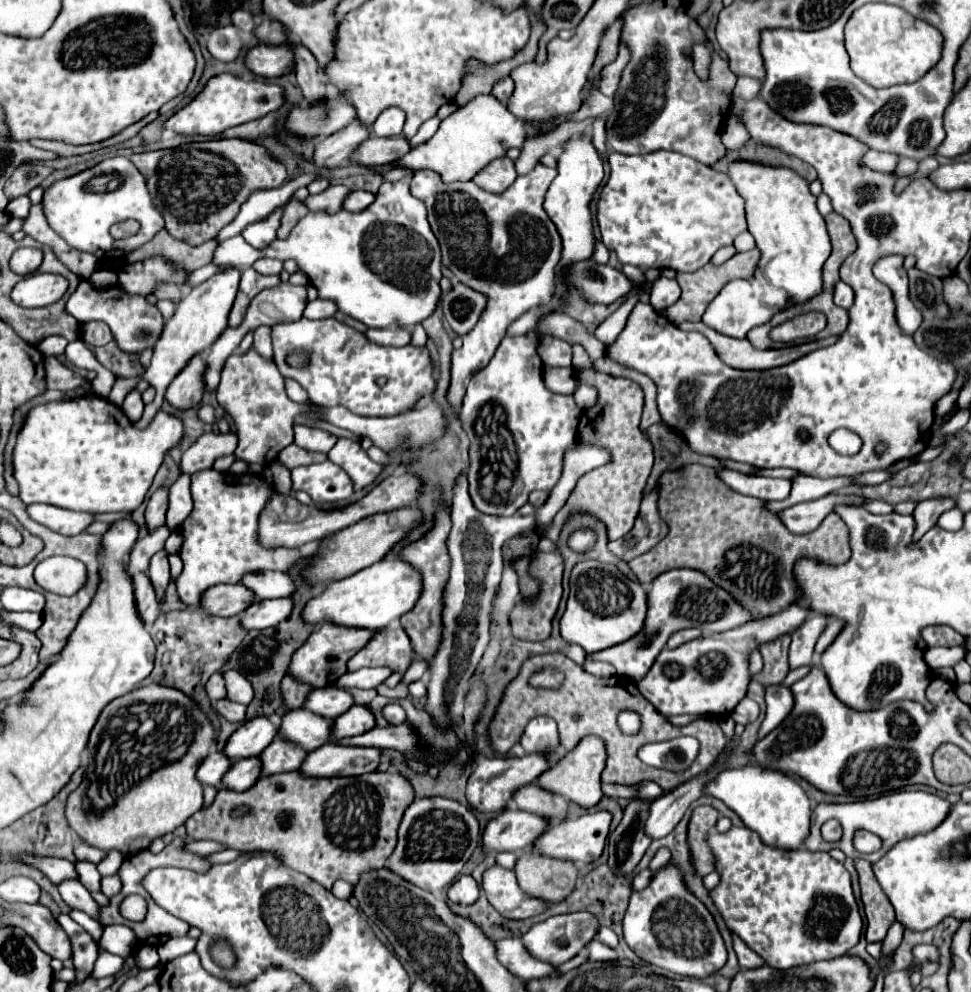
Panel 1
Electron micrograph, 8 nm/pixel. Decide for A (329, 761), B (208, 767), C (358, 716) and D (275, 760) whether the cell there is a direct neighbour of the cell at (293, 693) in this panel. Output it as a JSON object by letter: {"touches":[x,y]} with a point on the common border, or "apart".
{"A":"apart","B":"apart","C":"apart","D":"apart"}

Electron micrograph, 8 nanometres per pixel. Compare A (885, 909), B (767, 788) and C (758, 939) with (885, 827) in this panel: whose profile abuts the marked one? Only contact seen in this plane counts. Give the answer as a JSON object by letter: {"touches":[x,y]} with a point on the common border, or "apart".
{"A":{"touches":[864,858]},"B":{"touches":[809,826]},"C":{"touches":[814,851]}}

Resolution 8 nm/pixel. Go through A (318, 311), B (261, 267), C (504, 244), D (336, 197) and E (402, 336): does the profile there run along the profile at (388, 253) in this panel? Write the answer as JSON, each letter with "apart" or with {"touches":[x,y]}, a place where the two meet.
{"A":{"touches":[332,301]},"B":{"touches":[267,257]},"C":{"touches":[428,222]},"D":{"touches":[326,211]},"E":{"touches":[389,327]}}

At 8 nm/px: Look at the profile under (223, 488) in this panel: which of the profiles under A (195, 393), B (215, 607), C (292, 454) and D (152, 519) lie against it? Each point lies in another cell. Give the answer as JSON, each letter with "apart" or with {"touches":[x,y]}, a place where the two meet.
{"A":"apart","B":{"touches":[215,585]},"C":"apart","D":"apart"}

